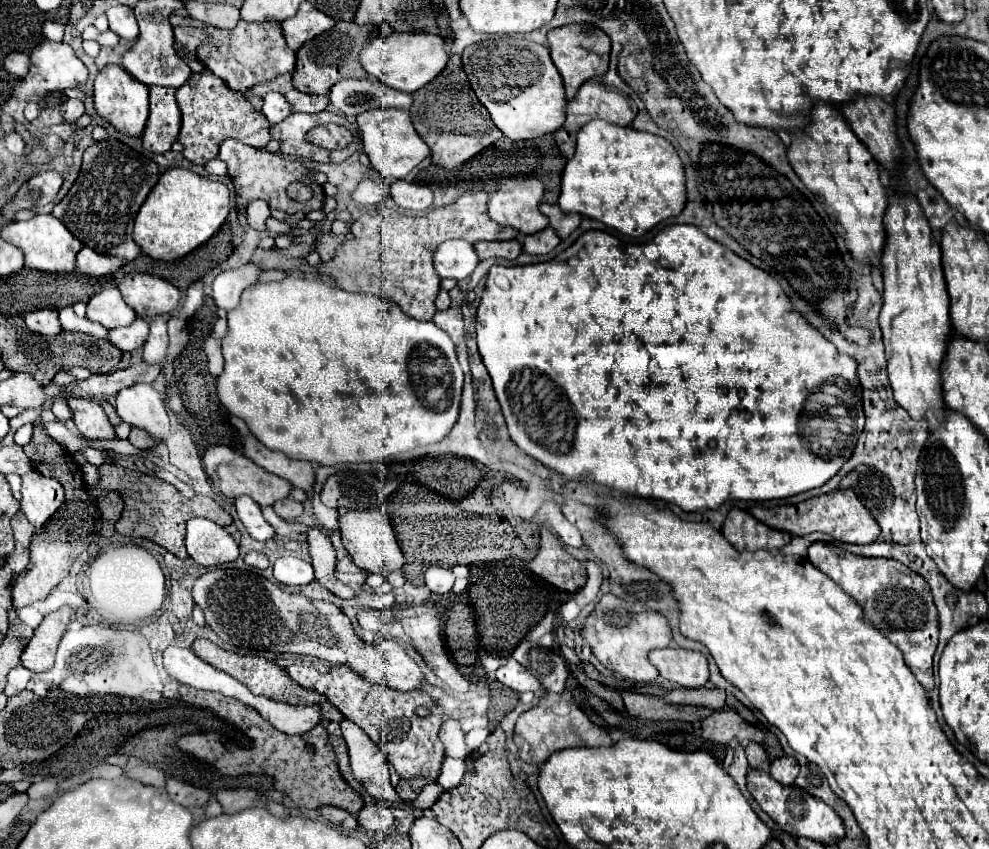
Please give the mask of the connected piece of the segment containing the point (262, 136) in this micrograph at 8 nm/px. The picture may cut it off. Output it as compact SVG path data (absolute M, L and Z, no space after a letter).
M203 68L203 72L191 74L189 80L175 92L175 100L183 116L179 142L185 146L183 156L193 164L205 166L209 160L213 160L217 156L219 144L227 138L241 140L243 144L255 148L263 148L271 140L271 124L267 124L267 118L259 110L255 110L241 92L227 88L227 84L207 68Z

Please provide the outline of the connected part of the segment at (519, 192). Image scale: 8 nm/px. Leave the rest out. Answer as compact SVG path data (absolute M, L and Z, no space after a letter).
M517 178L505 182L489 200L489 218L501 226L515 228L521 236L535 234L549 226L539 212L543 184L537 178Z

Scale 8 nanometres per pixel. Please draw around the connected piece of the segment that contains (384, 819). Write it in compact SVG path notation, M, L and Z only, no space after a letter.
M383 804L363 806L357 814L359 826L369 830L369 832L383 832L393 824L393 820L395 820L395 816L393 816L391 808L383 806Z

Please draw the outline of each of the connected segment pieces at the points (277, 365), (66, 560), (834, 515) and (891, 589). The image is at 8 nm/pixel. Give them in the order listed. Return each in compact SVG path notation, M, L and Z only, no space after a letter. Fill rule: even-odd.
M285 278L281 282L257 282L245 288L241 294L239 306L229 310L227 322L229 322L229 328L223 338L225 370L217 378L217 394L221 394L219 396L221 404L231 414L243 418L259 442L263 442L271 450L285 452L285 456L291 460L309 460L309 462L319 462L323 466L335 466L335 464L345 464L345 462L381 462L393 454L407 452L417 446L441 442L451 432L453 424L457 422L461 388L463 388L463 370L457 362L457 352L455 352L451 338L447 336L447 332L437 328L433 322L419 322L407 316L395 302L383 300L375 294L345 292L337 286L329 286L329 284L315 282L315 280ZM435 384L445 386L445 390L439 392L437 398L429 394L429 390Z
M39 536L39 540L35 540L35 548L29 550L29 568L13 582L13 608L45 600L69 574L73 564L71 544L67 544L67 540L47 540L47 536Z
M835 490L829 494L809 498L799 504L787 504L787 506L779 506L779 508L755 508L753 516L759 522L767 524L769 528L789 532L793 536L807 536L811 532L825 532L845 544L871 544L877 540L877 536L881 532L875 518L867 512L867 508L861 504L857 494L851 490Z
M815 542L809 546L809 562L823 570L835 584L839 584L865 612L865 618L887 636L905 658L913 676L925 690L933 690L933 654L939 636L939 618L933 604L931 588L923 576L887 558L865 558L847 550L831 548L831 544Z

